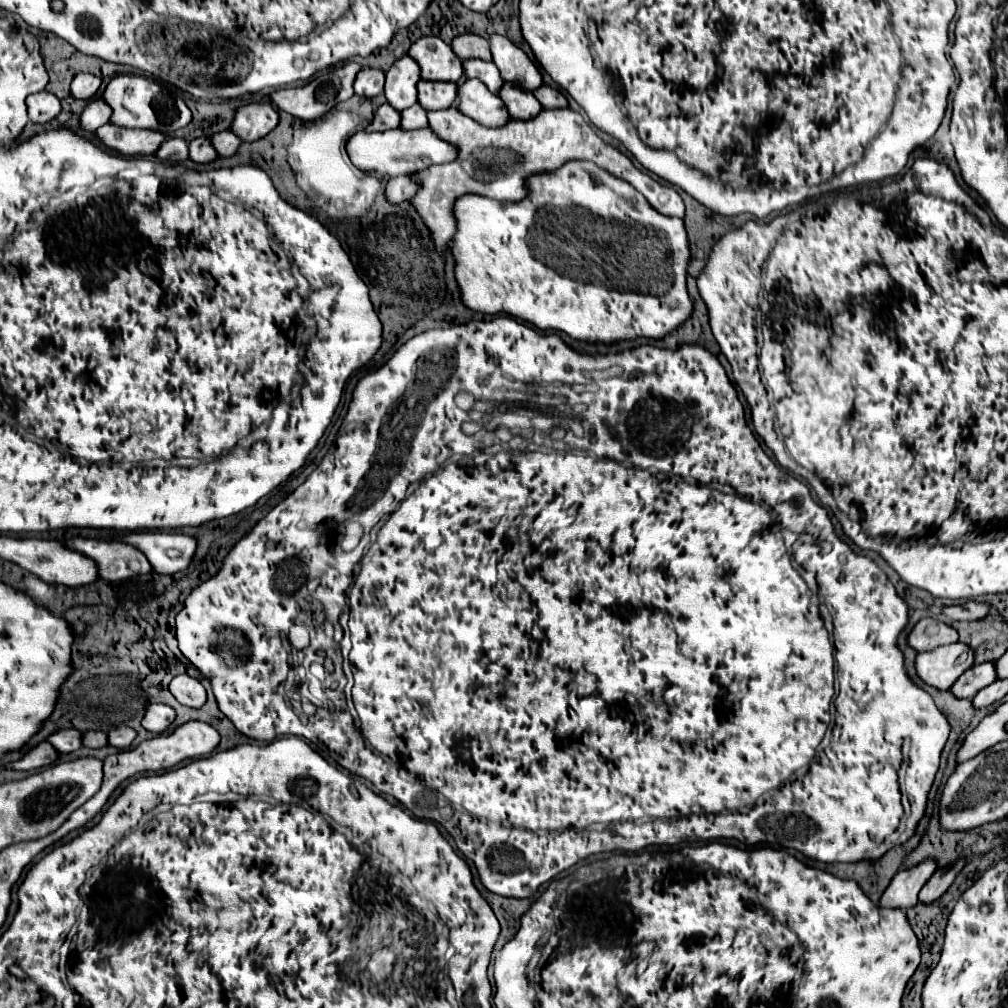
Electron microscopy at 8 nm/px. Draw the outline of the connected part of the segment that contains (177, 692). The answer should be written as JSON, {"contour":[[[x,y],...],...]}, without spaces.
{"contour":[[[176,675],[170,683],[172,695],[186,707],[202,707],[206,703],[206,689],[200,683],[200,679],[190,677],[190,675]]]}

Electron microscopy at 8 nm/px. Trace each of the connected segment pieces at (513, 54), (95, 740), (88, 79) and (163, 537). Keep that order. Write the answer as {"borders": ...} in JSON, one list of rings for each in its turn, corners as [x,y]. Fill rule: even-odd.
{"borders":[[[[492,35],[490,37],[490,51],[496,67],[500,69],[506,83],[536,91],[544,85],[540,71],[530,61],[530,57],[516,47],[508,37]]],[[[86,731],[84,733],[84,747],[100,749],[100,747],[106,747],[106,745],[108,745],[106,733],[102,733],[102,731]]],[[[78,73],[72,81],[72,95],[76,99],[92,99],[100,89],[102,79],[92,73]]],[[[144,531],[130,533],[118,539],[134,545],[136,549],[142,549],[142,553],[146,553],[150,563],[154,565],[154,571],[162,575],[174,575],[188,569],[196,553],[196,539],[182,533]]]]}

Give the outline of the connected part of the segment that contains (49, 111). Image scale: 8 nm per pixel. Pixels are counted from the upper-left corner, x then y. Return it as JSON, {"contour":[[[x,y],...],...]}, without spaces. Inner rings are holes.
{"contour":[[[38,91],[26,99],[32,123],[48,123],[60,113],[60,99],[50,91]]]}

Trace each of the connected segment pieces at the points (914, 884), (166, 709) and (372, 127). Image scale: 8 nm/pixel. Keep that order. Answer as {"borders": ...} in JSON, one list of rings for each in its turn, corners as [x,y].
{"borders":[[[[924,857],[914,867],[898,871],[892,883],[888,885],[888,889],[884,891],[880,905],[882,907],[902,907],[902,909],[916,905],[922,885],[930,879],[936,867],[938,867],[938,861],[934,857]]],[[[152,703],[142,719],[144,729],[154,731],[154,733],[164,733],[168,731],[168,727],[174,723],[176,719],[176,711],[170,705],[164,703]]],[[[384,103],[376,111],[374,121],[366,127],[366,131],[386,131],[386,129],[396,129],[396,127],[400,127],[400,113],[388,103]]]]}

